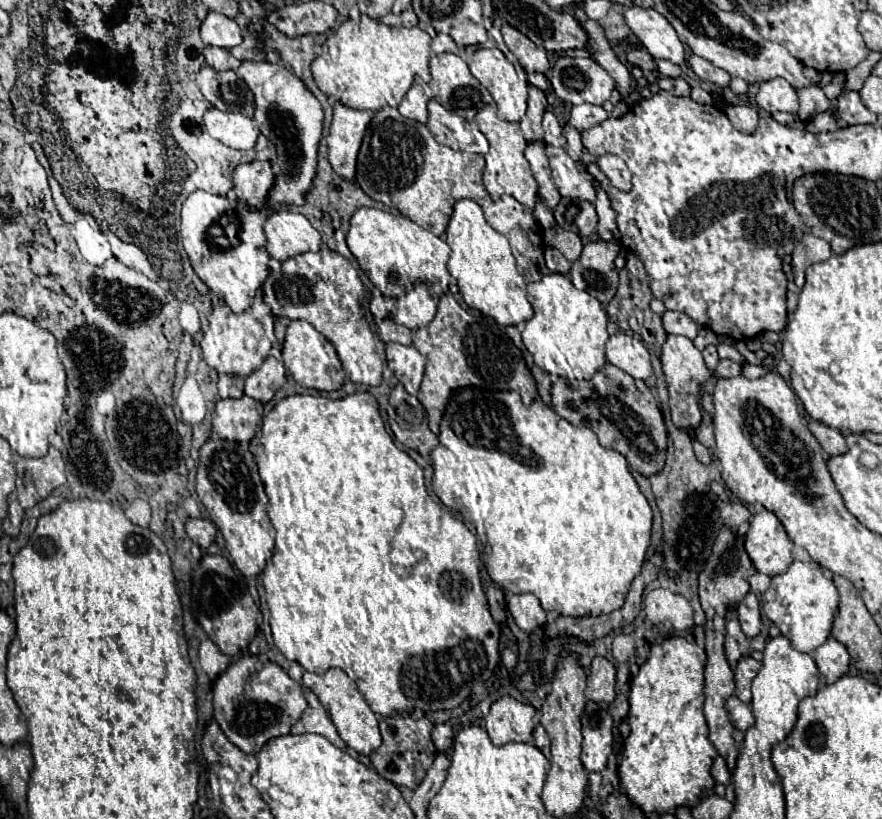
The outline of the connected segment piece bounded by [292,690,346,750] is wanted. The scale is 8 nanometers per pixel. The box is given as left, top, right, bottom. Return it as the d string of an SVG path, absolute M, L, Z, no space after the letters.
M304 690L304 694L306 694L306 700L308 700L308 708L306 708L306 712L304 712L302 720L292 728L292 734L316 732L316 734L322 734L324 738L328 738L334 746L338 746L338 748L346 750L344 740L338 736L336 726L332 724L330 716L328 716L328 714L326 714L326 710L322 708L320 700L318 700L312 692L308 692L308 690Z

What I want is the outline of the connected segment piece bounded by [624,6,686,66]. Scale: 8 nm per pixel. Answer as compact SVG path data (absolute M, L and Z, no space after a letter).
M630 6L624 12L624 20L630 26L630 30L638 36L640 44L654 58L664 58L664 60L670 60L678 66L686 62L684 44L680 42L676 30L654 8Z

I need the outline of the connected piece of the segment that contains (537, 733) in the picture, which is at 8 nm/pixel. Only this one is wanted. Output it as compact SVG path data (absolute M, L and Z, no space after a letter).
M538 724L538 726L534 728L533 736L534 736L535 745L538 746L540 750L542 750L542 754L544 754L546 758L550 759L551 740L548 737L548 734L546 733L546 730L544 729L544 726L542 726L542 724Z

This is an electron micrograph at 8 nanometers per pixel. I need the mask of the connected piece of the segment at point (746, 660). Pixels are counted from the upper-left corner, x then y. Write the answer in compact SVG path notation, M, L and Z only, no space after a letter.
M744 656L740 658L738 666L736 666L736 676L734 676L734 682L736 682L736 690L734 694L742 700L742 702L750 702L752 700L752 692L750 692L750 684L754 680L754 676L758 674L760 670L760 662L754 660L752 656Z

